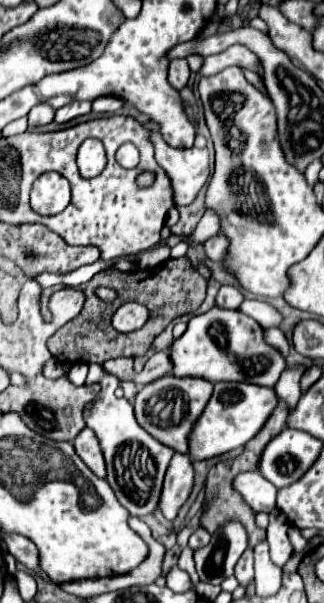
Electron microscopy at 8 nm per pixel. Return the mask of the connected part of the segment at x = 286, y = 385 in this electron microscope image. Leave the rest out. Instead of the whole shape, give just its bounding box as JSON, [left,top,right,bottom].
[275,366,305,410]

